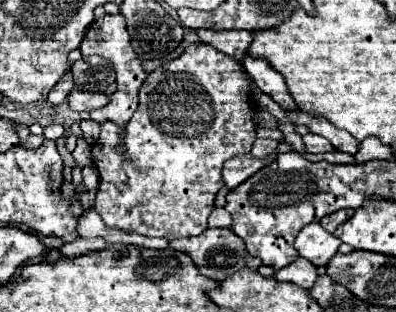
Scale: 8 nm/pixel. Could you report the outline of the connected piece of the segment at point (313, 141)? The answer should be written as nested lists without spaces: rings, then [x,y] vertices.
[[[307,133],[303,137],[303,145],[305,145],[307,153],[315,153],[315,155],[317,153],[325,153],[325,151],[333,151],[333,145],[325,137],[315,135],[315,133]]]

